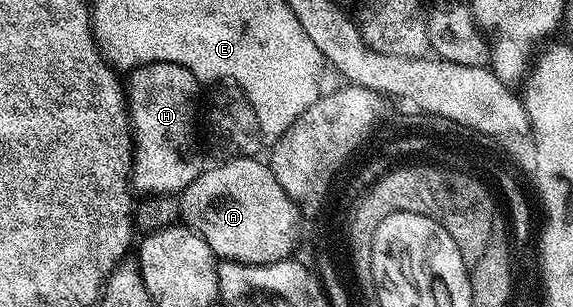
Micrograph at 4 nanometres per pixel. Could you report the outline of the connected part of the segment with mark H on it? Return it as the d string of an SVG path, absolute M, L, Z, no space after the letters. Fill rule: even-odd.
M143 64L139 68L130 69L128 80L125 80L125 95L127 97L127 115L131 118L131 135L133 137L133 159L131 161L131 183L134 191L148 196L165 196L168 194L178 194L189 186L189 182L193 182L193 178L197 178L199 173L205 167L203 156L199 153L199 140L195 137L195 103L199 100L199 88L201 81L193 75L189 70L185 70L185 66L174 64Z

